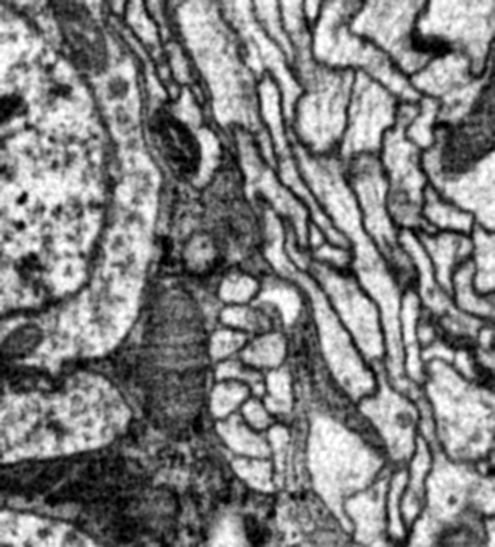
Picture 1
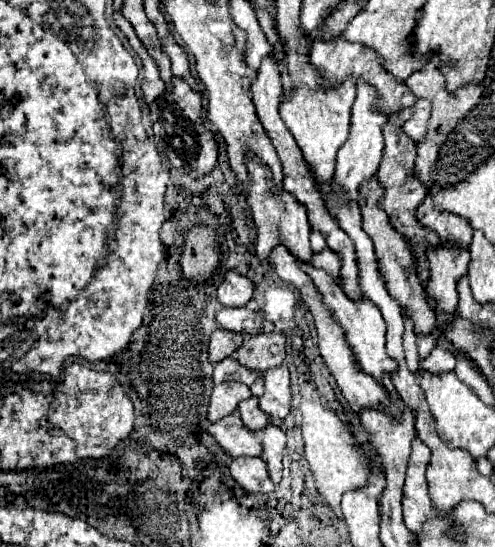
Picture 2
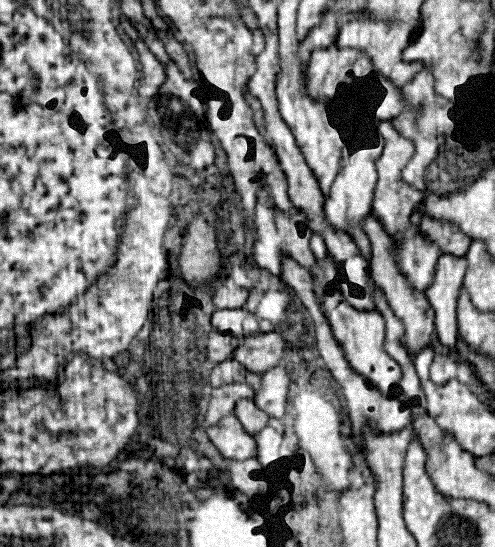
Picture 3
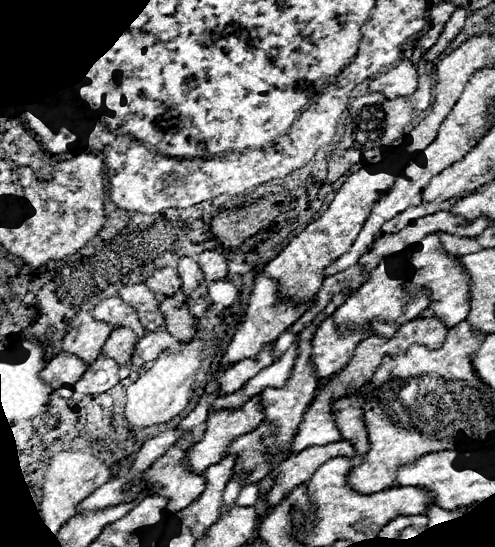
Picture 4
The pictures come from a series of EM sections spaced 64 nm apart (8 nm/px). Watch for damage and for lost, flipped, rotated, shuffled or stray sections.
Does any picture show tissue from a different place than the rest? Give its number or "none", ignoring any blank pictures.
none

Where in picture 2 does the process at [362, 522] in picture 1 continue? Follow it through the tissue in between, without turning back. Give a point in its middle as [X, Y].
[361, 508]

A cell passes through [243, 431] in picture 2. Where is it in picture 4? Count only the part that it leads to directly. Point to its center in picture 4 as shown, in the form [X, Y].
[85, 338]

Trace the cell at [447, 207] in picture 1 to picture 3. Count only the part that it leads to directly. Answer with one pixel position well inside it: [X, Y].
[446, 234]

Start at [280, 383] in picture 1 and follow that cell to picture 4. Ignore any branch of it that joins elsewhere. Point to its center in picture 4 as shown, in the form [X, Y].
[149, 347]

